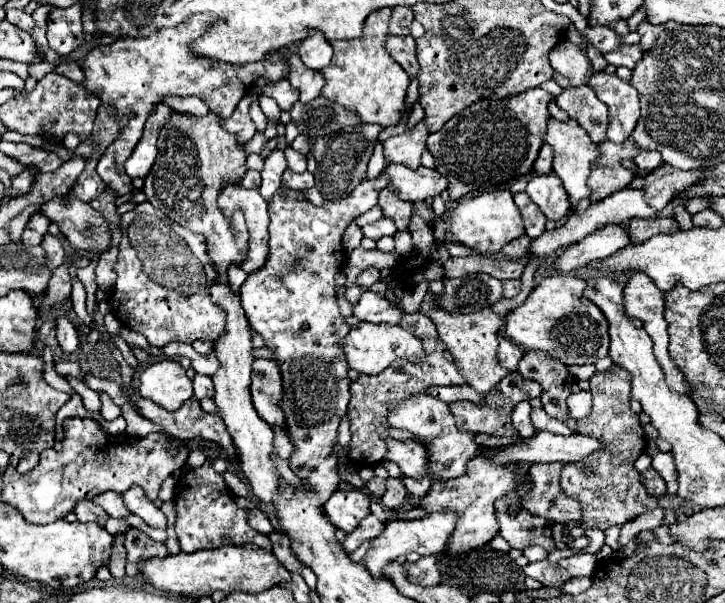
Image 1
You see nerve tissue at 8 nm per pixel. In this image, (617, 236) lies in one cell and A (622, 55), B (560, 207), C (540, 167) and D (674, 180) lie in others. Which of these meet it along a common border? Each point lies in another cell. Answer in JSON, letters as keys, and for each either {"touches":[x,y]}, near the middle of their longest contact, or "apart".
{"A":"apart","B":"apart","C":"apart","D":"apart"}

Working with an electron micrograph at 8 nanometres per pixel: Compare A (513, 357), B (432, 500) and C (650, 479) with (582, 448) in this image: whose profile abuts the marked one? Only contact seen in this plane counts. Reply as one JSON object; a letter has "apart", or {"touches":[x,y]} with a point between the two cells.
{"A":"apart","B":{"touches":[506,463]},"C":"apart"}

